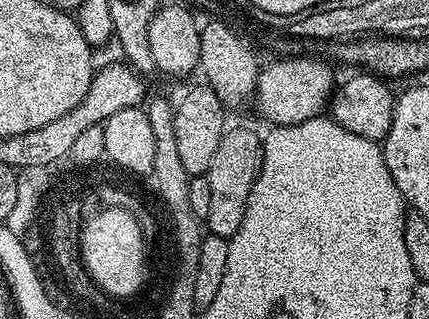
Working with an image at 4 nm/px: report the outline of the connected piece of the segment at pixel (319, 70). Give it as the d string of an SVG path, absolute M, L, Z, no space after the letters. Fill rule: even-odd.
M278 58L275 64L261 69L258 84L254 87L254 100L258 112L274 126L299 124L313 116L323 115L336 87L336 79L330 73L331 65L322 58Z

